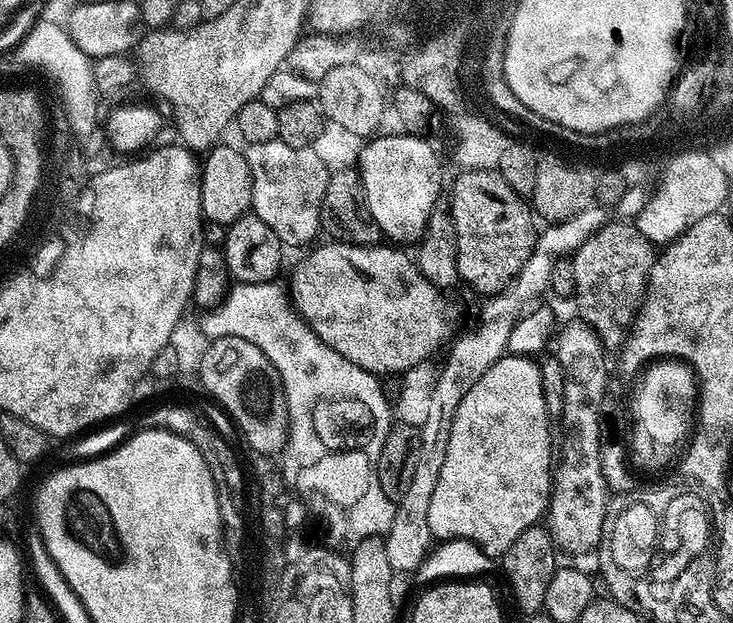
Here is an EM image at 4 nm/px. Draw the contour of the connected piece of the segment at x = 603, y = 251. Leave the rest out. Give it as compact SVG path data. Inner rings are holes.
M616 220L613 224L611 222L601 224L600 229L593 236L586 238L586 242L578 246L578 250L572 253L570 259L573 264L574 286L576 287L574 301L576 300L577 306L580 307L579 319L596 331L605 349L619 349L632 323L636 320L636 314L644 302L644 293L648 291L648 275L652 269L654 245L640 233L635 223L623 224L622 221Z

